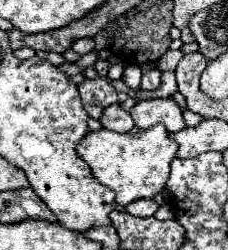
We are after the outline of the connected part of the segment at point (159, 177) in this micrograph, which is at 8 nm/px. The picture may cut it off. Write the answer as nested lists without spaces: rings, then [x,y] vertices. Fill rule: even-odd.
[[[156,124],[148,130],[134,126],[126,134],[118,134],[112,130],[90,132],[76,146],[78,156],[88,162],[96,182],[108,186],[116,194],[116,202],[122,206],[128,206],[130,202],[140,198],[154,198],[166,186],[170,162],[176,156],[176,150],[176,142],[170,140],[162,124]]]

